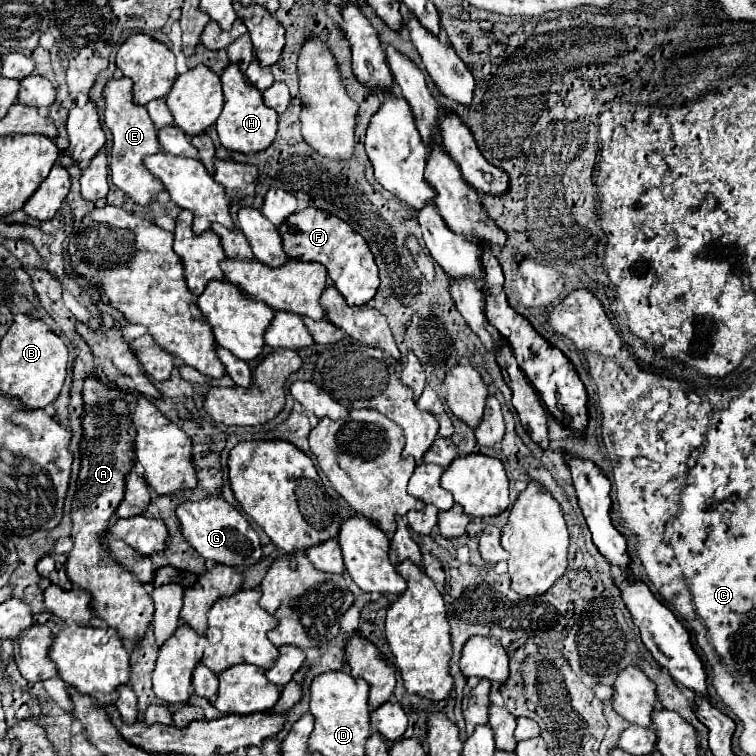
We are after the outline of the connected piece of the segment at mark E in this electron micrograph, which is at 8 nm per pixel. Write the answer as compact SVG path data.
M121 77L121 79L109 81L105 87L105 103L107 103L105 125L113 133L113 149L109 157L111 179L123 193L127 193L129 199L133 199L133 203L149 207L157 199L157 195L165 191L165 185L157 177L153 177L143 165L143 159L147 155L155 155L161 151L157 129L147 109L133 103L133 81L131 79Z

